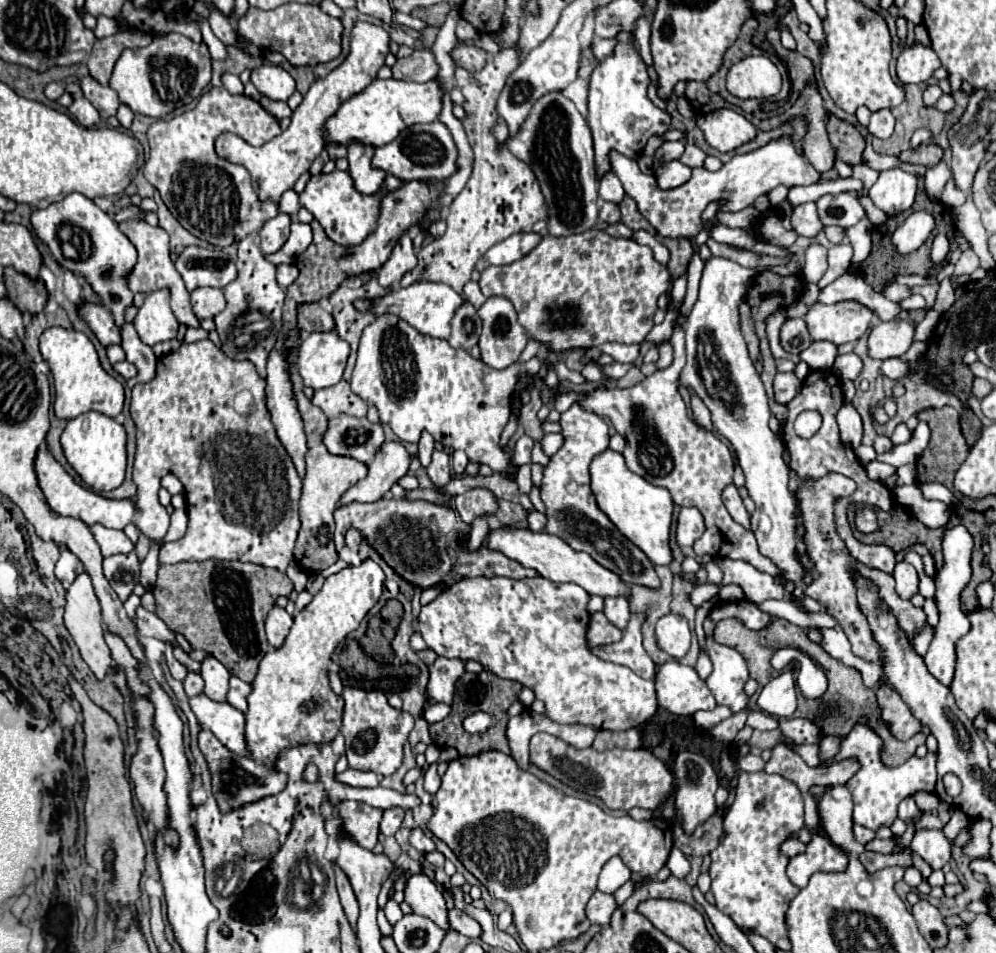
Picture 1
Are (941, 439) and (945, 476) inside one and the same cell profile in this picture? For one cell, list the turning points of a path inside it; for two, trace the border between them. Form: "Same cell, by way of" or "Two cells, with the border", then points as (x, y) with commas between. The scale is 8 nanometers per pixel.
Same cell, by way of (939, 457)

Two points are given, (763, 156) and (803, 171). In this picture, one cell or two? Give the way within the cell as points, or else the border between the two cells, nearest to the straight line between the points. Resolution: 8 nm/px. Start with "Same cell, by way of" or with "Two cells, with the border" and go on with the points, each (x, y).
Same cell, by way of (783, 158)

